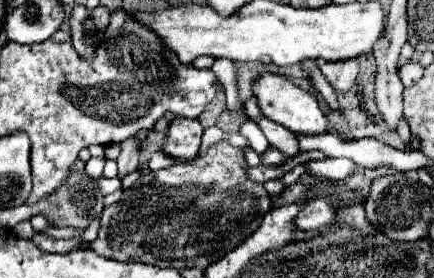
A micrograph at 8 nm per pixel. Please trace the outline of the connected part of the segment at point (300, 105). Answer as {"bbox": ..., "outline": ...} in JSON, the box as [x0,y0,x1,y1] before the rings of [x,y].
{"bbox":[254,73,330,135],"outline":[[[264,73],[254,83],[254,97],[258,99],[258,105],[268,119],[284,125],[286,129],[290,129],[294,133],[304,133],[304,135],[328,133],[330,123],[328,123],[326,115],[320,111],[316,99],[306,89],[296,87],[290,79],[284,79],[284,77],[274,75],[274,73]]]}

